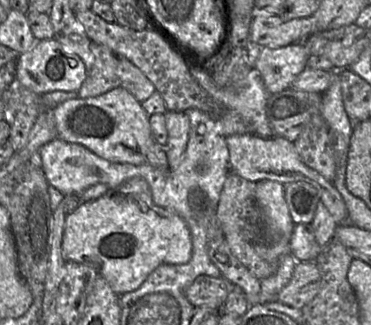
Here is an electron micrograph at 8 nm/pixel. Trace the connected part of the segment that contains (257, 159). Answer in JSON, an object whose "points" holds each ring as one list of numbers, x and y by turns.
{"points":[[232,134,226,137,225,142,233,173,252,182,272,180,282,185,295,181,308,182,317,190,320,201,335,221,338,224,347,223,348,212,342,196,331,182,302,162,293,142,279,136,262,138,255,134]]}

